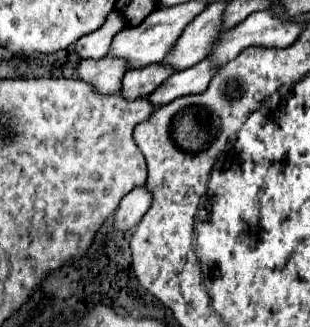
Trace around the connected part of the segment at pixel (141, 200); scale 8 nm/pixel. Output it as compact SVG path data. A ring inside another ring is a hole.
M146 185L134 187L120 201L120 207L118 207L116 217L114 217L116 229L130 229L130 227L138 225L142 215L150 209L150 203L152 203L152 193L146 189Z

